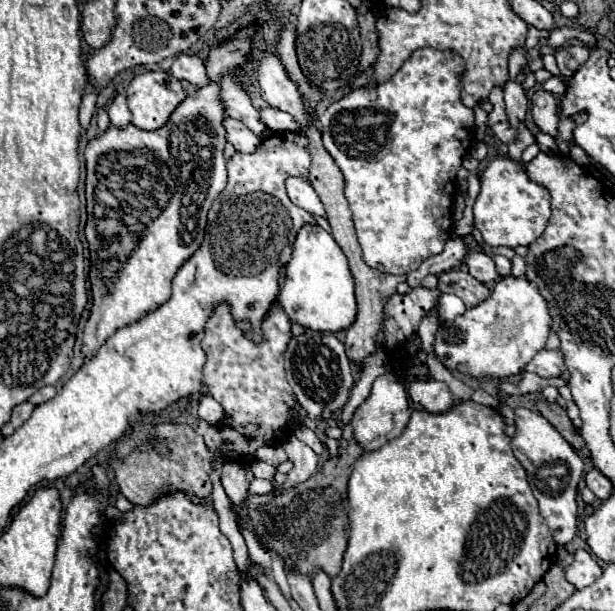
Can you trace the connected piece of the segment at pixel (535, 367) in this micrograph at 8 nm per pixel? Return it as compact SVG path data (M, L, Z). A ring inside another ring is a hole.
M542 349L520 373L506 377L506 381L518 385L526 371L532 371L532 373L536 373L540 377L560 377L566 371L562 349Z

